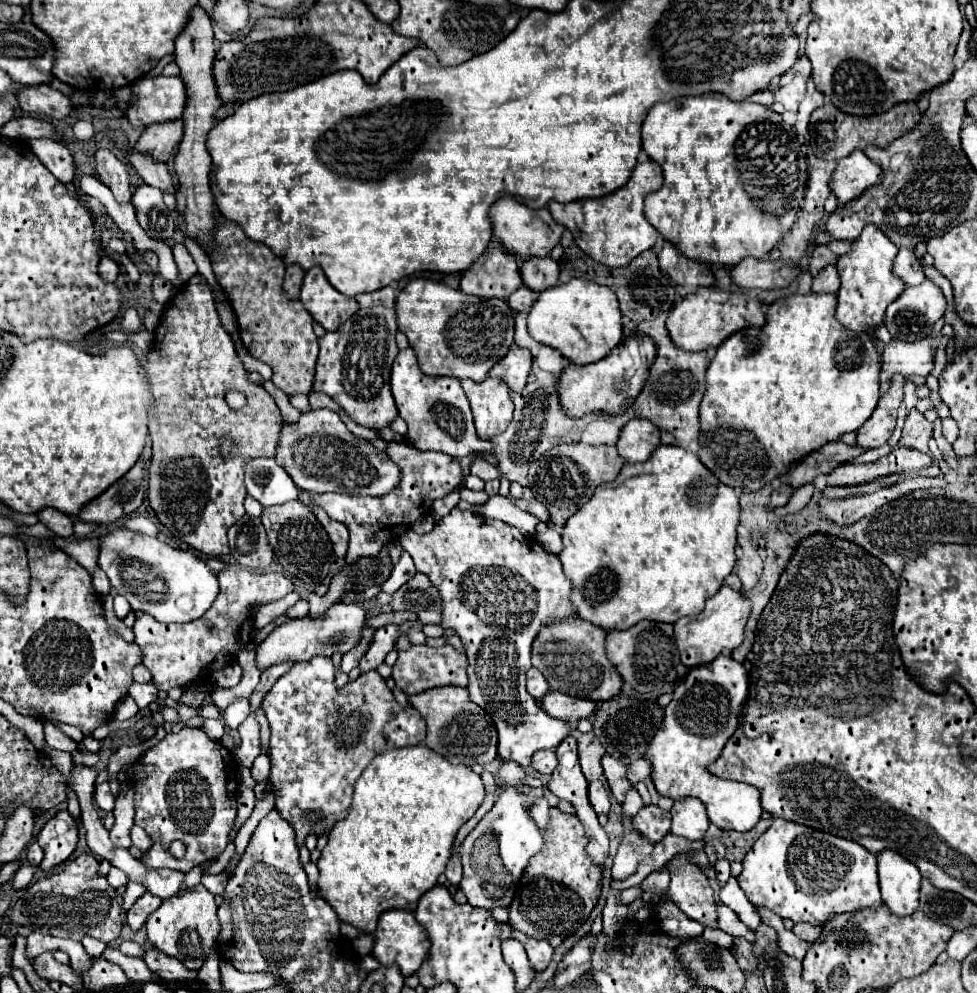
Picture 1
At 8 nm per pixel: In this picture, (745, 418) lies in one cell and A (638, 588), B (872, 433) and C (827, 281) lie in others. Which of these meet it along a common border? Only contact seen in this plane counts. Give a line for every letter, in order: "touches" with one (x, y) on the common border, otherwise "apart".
A: touches (714, 473)
B: touches (871, 414)
C: touches (824, 292)

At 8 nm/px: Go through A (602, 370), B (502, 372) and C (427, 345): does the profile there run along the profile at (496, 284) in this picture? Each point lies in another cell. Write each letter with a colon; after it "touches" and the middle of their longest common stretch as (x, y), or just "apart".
A: apart
B: apart
C: touches (480, 296)

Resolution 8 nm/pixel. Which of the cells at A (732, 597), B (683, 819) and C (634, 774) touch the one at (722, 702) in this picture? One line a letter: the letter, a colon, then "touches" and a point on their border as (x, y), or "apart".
A: touches (710, 662)
B: touches (699, 801)
C: touches (650, 764)

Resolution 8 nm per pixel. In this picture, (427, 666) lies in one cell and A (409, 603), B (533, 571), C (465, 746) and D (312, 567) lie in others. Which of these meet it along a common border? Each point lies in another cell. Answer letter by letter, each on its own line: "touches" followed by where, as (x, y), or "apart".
A: apart
B: touches (466, 669)
C: touches (438, 686)
D: apart

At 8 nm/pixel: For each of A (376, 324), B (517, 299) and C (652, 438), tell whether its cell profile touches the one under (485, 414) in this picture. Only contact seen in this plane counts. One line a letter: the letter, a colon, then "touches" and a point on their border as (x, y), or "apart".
A: apart
B: apart
C: apart

